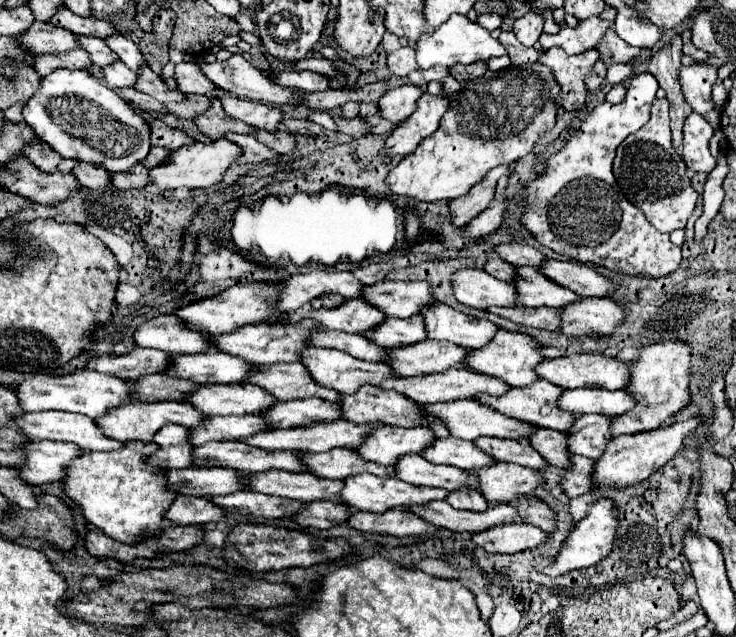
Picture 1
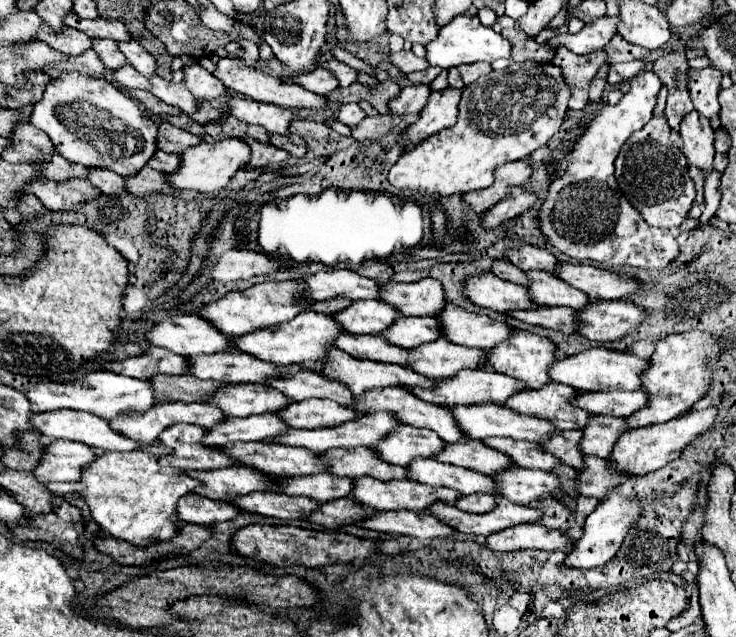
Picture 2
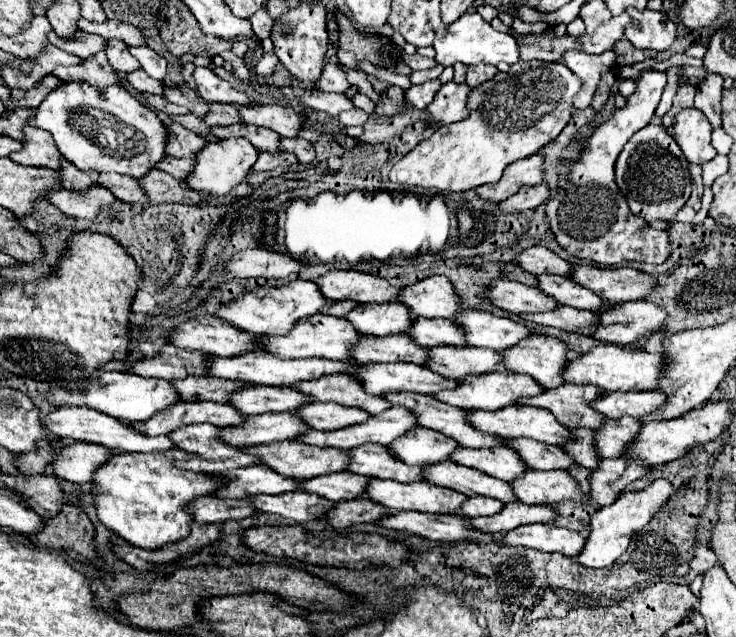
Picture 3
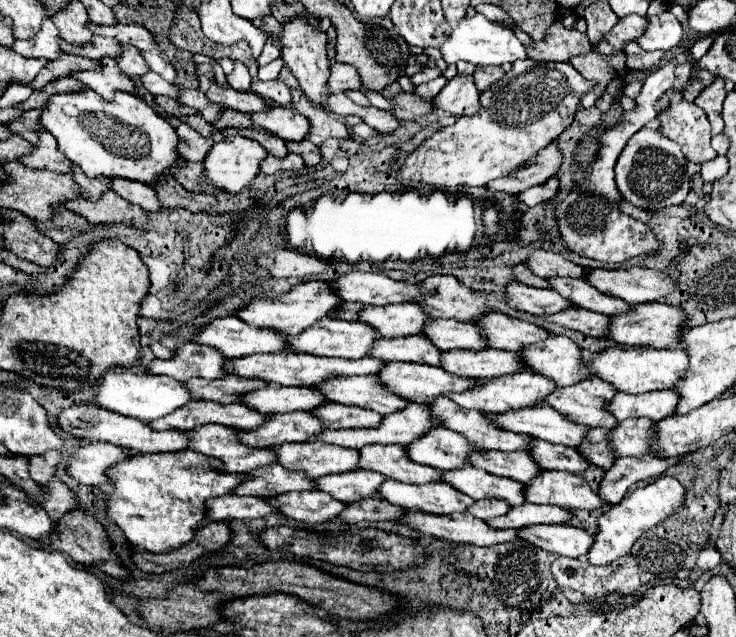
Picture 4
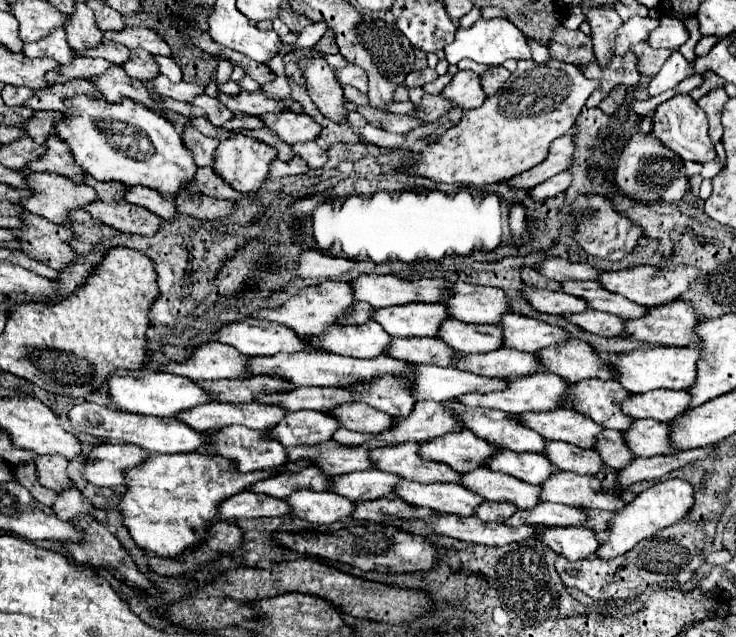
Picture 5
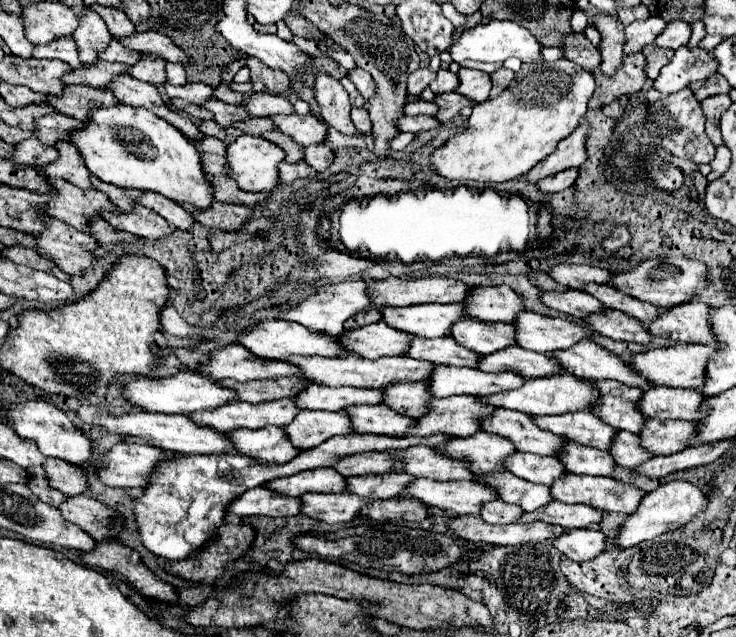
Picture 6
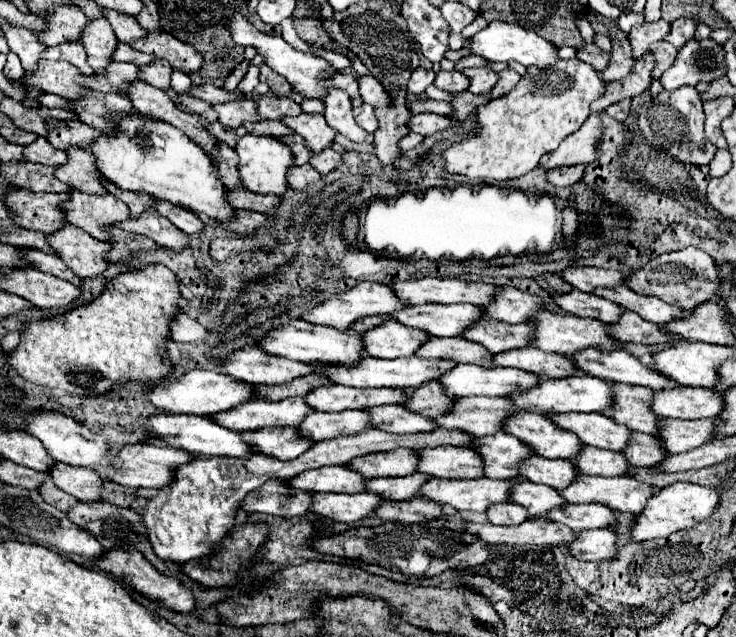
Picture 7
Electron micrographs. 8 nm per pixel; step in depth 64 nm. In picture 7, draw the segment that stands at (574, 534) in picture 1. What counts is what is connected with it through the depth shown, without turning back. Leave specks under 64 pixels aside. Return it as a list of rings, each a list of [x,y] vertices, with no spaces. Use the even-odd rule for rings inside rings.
[[[676,482],[676,484],[664,486],[646,502],[644,512],[640,512],[640,516],[636,516],[632,532],[630,532],[632,542],[664,538],[672,532],[690,528],[690,526],[706,520],[716,510],[718,502],[720,502],[720,492],[704,488],[704,486],[696,486],[696,484],[688,484],[688,482]]]

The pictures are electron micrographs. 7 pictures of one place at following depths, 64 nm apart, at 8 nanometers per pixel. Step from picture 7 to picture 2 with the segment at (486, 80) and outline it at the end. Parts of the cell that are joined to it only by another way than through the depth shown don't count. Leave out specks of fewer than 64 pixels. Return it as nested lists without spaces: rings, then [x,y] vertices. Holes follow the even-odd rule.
[[[446,88],[442,92],[432,92],[428,96],[426,106],[420,110],[420,118],[410,124],[404,134],[396,140],[398,146],[410,148],[424,138],[440,132],[442,128],[448,128],[450,124],[456,122],[456,112],[458,112],[458,102],[460,102],[460,90]]]

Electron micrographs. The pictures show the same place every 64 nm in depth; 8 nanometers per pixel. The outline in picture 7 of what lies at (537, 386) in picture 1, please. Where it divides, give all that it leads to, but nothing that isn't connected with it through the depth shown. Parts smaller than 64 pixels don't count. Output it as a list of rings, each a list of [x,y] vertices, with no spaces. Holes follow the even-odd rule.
[[[614,382],[612,384],[612,408],[604,412],[610,416],[616,424],[624,424],[634,432],[656,432],[658,416],[652,416],[652,410],[648,408],[652,400],[652,390],[642,386],[628,386]]]

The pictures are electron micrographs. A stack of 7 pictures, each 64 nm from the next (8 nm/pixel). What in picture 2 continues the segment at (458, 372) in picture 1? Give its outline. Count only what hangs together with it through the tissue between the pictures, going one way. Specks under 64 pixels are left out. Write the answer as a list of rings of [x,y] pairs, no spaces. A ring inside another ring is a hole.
[[[478,368],[478,370],[462,370],[452,378],[438,380],[438,384],[434,388],[416,386],[416,388],[408,388],[408,390],[424,402],[438,404],[438,406],[452,406],[452,404],[502,404],[508,396],[524,390],[524,386],[516,384],[516,380],[508,380],[508,376],[504,376],[504,374],[490,372],[486,368]]]

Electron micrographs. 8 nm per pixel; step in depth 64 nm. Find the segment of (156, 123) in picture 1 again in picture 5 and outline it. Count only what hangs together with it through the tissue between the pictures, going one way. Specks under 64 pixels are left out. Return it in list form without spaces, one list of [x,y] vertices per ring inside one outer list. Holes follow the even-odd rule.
[[[186,124],[182,130],[182,142],[192,152],[196,166],[212,166],[212,154],[218,140],[200,134],[192,124]]]

